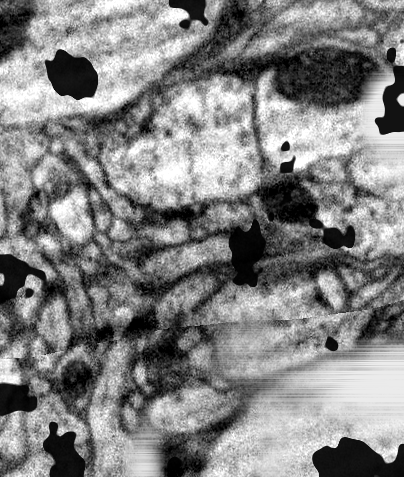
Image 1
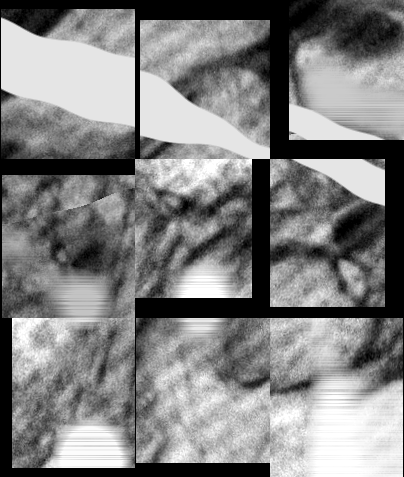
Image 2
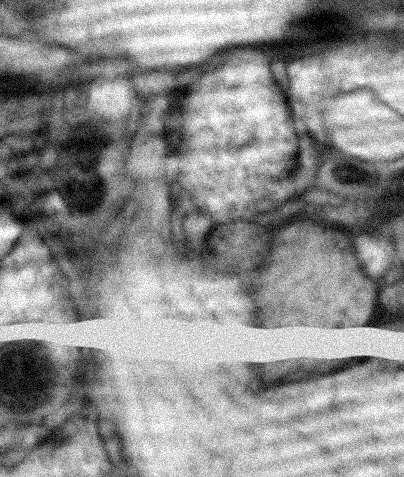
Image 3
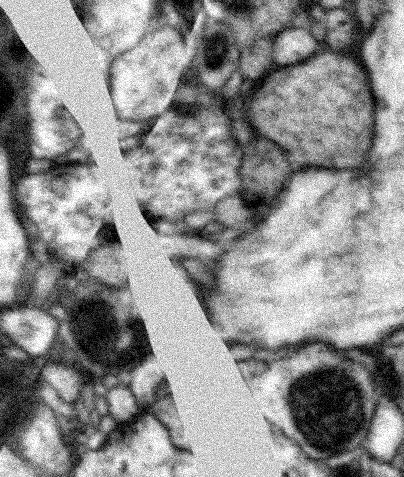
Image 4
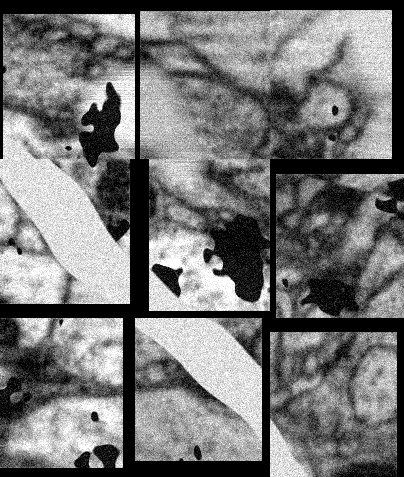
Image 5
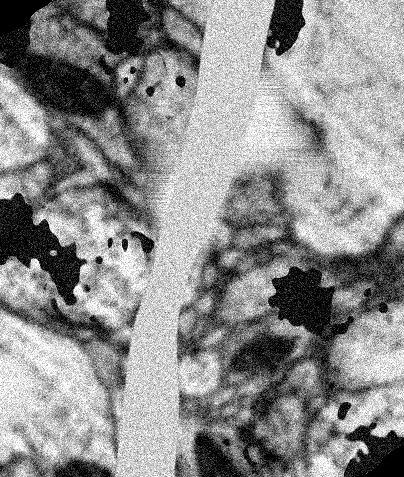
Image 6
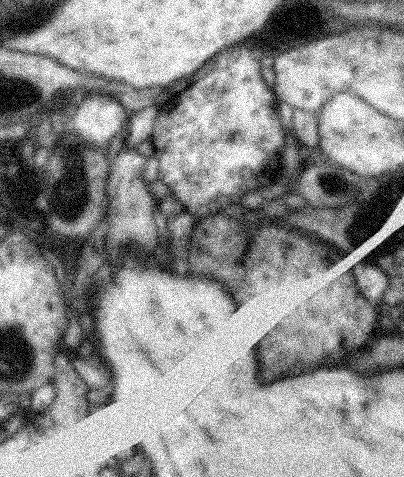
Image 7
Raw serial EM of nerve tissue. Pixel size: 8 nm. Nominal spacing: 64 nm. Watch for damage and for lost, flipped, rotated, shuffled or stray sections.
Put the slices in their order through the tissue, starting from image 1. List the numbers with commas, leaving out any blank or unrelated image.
1, 5, 2, 6, 7, 3, 4

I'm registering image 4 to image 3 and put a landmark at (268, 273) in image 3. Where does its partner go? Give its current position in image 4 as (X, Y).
(294, 152)

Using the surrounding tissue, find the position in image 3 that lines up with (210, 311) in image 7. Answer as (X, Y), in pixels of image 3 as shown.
(221, 312)

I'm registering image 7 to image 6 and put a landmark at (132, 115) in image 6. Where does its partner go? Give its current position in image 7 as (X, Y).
(323, 257)

